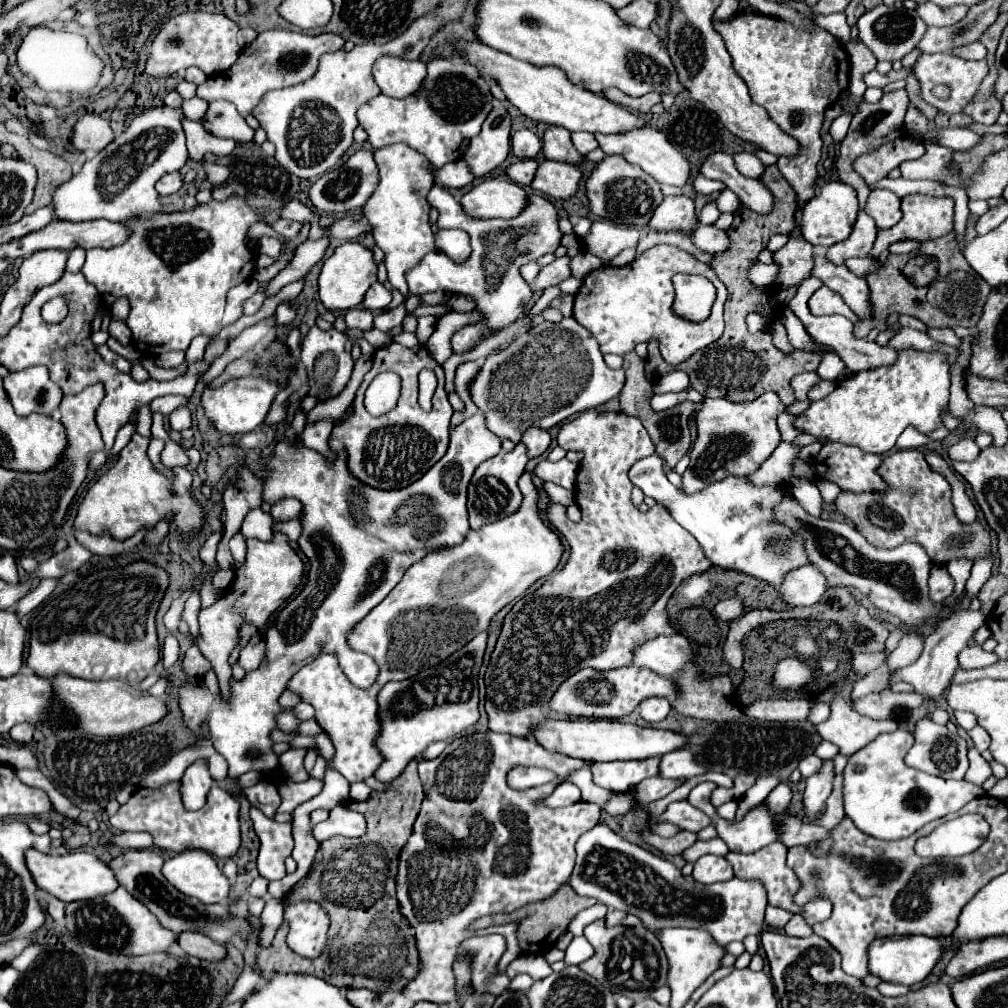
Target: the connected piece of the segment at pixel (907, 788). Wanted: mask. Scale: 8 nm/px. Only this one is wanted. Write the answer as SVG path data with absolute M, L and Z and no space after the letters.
M896 729L874 739L870 745L854 753L844 767L844 811L846 817L866 835L876 839L894 841L910 837L928 821L940 819L948 813L960 811L968 801L986 795L986 791L968 781L950 781L942 777L930 777L924 771L912 769L904 763L904 755L912 747L914 739L910 731Z

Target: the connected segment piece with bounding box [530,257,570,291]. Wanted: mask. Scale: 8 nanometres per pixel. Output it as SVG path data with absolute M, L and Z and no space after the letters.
M560 257L556 261L552 261L550 265L542 267L538 277L534 279L534 283L530 285L534 291L544 291L552 285L558 285L560 281L570 277L570 257Z

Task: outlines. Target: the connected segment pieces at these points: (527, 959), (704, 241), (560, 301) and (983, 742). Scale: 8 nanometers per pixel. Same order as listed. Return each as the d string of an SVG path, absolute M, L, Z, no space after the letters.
M528 953L528 955L516 957L506 967L506 975L510 979L514 979L518 973L528 973L533 980L537 981L548 977L552 973L552 969L542 953Z
M700 225L694 235L692 235L692 241L698 249L706 251L706 253L722 253L724 249L730 247L730 239L726 235L726 231L714 227L714 225Z
M560 295L560 297L556 297L556 299L554 299L550 305L552 305L552 307L556 307L556 309L560 309L564 317L572 317L574 295Z
M978 725L974 727L974 729L970 729L968 731L968 735L972 737L972 741L974 741L974 747L982 753L982 751L986 751L988 747L990 747L990 735L984 731L984 729L980 729Z

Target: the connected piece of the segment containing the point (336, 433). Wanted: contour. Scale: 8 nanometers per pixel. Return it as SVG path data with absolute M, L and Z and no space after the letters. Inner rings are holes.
M390 343L378 349L372 359L372 369L366 373L360 389L356 391L354 409L356 409L354 415L338 423L332 429L330 437L344 445L348 455L346 459L348 471L352 471L352 475L368 487L388 489L388 491L408 487L410 483L418 481L436 461L440 461L448 449L448 429L450 429L452 407L444 391L444 371L434 359L430 359L430 353L422 345L408 349L398 343ZM422 369L432 369L438 377L438 389L432 397L430 411L424 411L418 405L418 373ZM382 371L398 373L402 379L402 391L400 391L398 405L392 411L380 417L372 417L364 407L364 391L370 385L370 381Z

